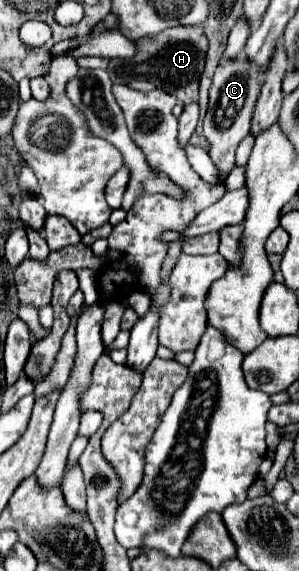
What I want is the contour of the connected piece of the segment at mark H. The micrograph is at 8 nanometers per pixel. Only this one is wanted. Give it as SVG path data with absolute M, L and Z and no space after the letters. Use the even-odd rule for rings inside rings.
M173 27L167 31L161 31L159 35L149 35L145 39L137 39L137 53L131 59L109 59L107 73L113 83L131 83L131 79L143 79L151 81L157 89L169 91L169 95L177 97L183 105L197 101L197 89L199 89L199 77L205 65L205 53L207 53L207 39L203 35L201 27ZM127 63L127 75L123 75L121 67Z

